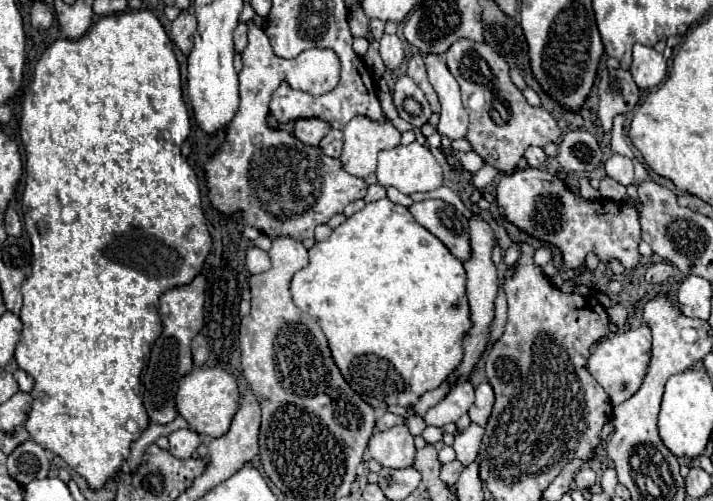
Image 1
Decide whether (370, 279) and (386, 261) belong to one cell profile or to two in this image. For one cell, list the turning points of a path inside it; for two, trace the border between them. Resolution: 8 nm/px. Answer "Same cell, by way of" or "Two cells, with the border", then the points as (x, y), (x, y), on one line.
Same cell, by way of (380, 269)

